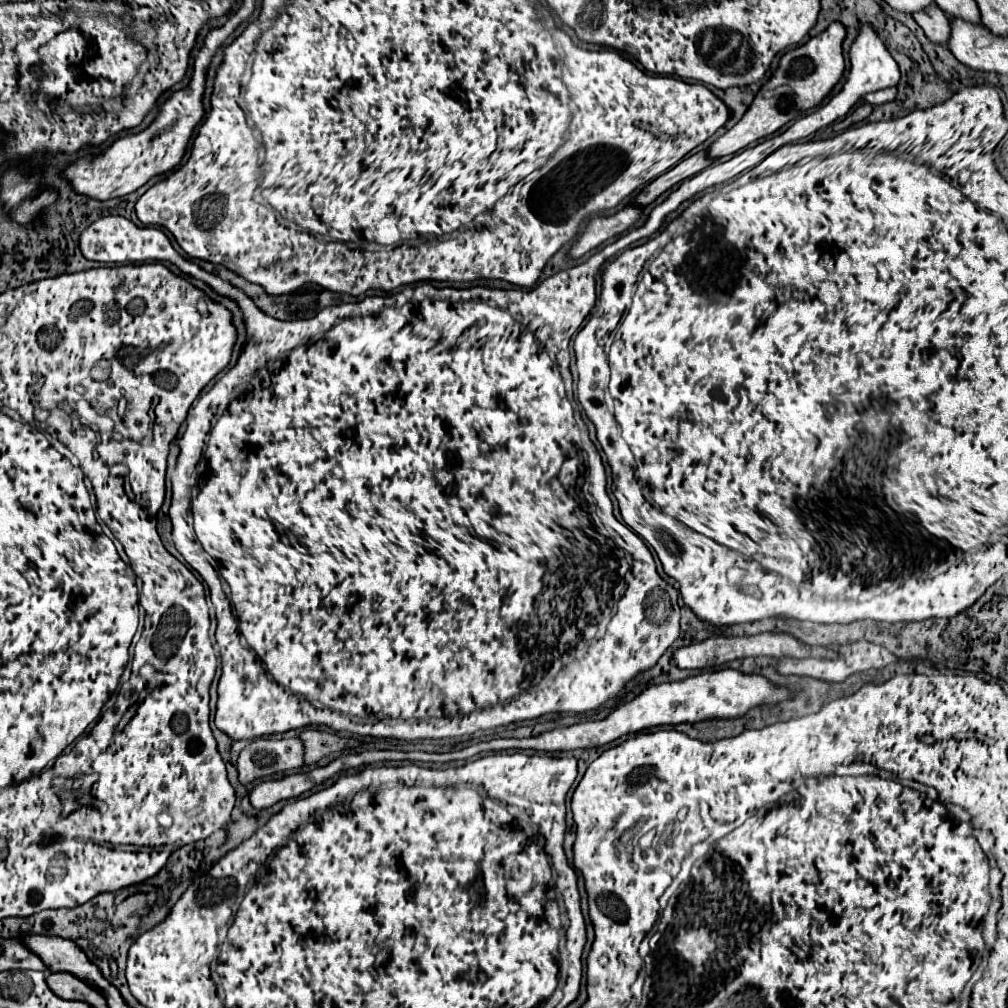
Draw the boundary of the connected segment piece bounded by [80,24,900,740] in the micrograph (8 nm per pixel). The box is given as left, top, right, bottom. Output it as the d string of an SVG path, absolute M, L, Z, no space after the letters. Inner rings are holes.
M862 24L850 48L850 74L842 90L826 106L814 110L808 116L802 116L786 132L774 138L768 138L760 142L758 146L746 148L726 162L716 162L716 166L708 166L694 178L684 180L662 204L658 204L650 212L648 222L644 226L634 228L628 234L622 234L618 240L604 246L600 252L590 256L586 262L574 268L562 270L528 290L492 290L484 286L456 290L456 288L434 288L430 284L420 284L414 288L404 288L392 296L370 296L356 304L330 306L318 312L310 320L280 322L276 318L262 314L262 310L258 310L254 302L250 302L250 298L242 294L242 290L228 286L226 280L204 272L194 262L184 260L172 248L170 240L166 238L162 230L138 228L122 216L104 216L92 222L80 234L80 252L84 258L96 260L96 262L118 262L118 264L164 258L172 262L174 266L178 266L182 274L202 280L216 294L228 300L234 300L238 308L242 310L244 324L246 324L246 344L238 356L236 366L232 366L224 374L224 378L220 378L204 396L198 397L189 410L186 418L186 431L176 440L180 454L171 479L170 518L174 526L174 546L184 556L184 560L208 584L210 600L214 604L216 618L218 618L216 642L222 654L222 676L218 682L218 708L216 708L216 718L214 718L216 728L228 734L232 740L254 740L254 738L262 738L270 734L288 732L294 728L304 728L310 724L322 724L322 726L332 728L334 732L352 732L352 734L362 734L362 736L400 738L400 740L461 737L464 734L474 734L476 730L492 730L492 728L506 726L512 722L532 720L548 712L594 710L606 700L614 698L624 688L624 684L630 678L634 678L638 672L652 668L658 662L658 658L666 652L666 648L672 642L676 642L681 634L680 624L678 624L680 620L678 590L658 576L652 552L646 546L646 542L640 536L636 536L628 526L616 520L616 516L612 514L612 502L608 496L602 496L606 498L606 504L602 504L602 508L598 510L598 504L592 494L606 494L604 466L598 456L598 450L590 440L588 429L577 408L578 403L573 397L567 397L567 395L574 395L568 344L570 344L572 334L580 328L582 320L594 308L594 302L596 302L594 276L600 270L600 266L608 258L616 256L622 248L628 248L640 238L654 234L662 226L664 218L670 212L674 212L684 200L690 200L694 194L710 186L728 182L736 178L738 174L742 174L744 170L758 166L766 156L770 156L780 146L806 138L814 134L816 130L832 124L834 120L844 118L850 112L850 108L866 92L896 86L898 80L900 80L900 70L892 54L888 52L886 44L882 42L882 38L876 34L876 30L870 24ZM209 432L204 466L202 466L204 474L200 472L198 486L194 486L194 498L192 498L194 524L192 524L190 492L192 492L193 485L192 481L187 479L196 469L205 448L206 435ZM584 451L588 454L587 470L589 470L590 492L586 488ZM212 558L216 560L222 578L230 586L230 598L232 598L236 614L232 612L230 600L226 598L222 590L222 582L216 572L216 566L212 564ZM604 628L606 628L604 636L594 640L598 630L604 630ZM240 636L246 638L246 646L240 642Z

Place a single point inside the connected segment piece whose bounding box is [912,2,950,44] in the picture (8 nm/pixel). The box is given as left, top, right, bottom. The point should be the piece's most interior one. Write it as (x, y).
(932, 20)

